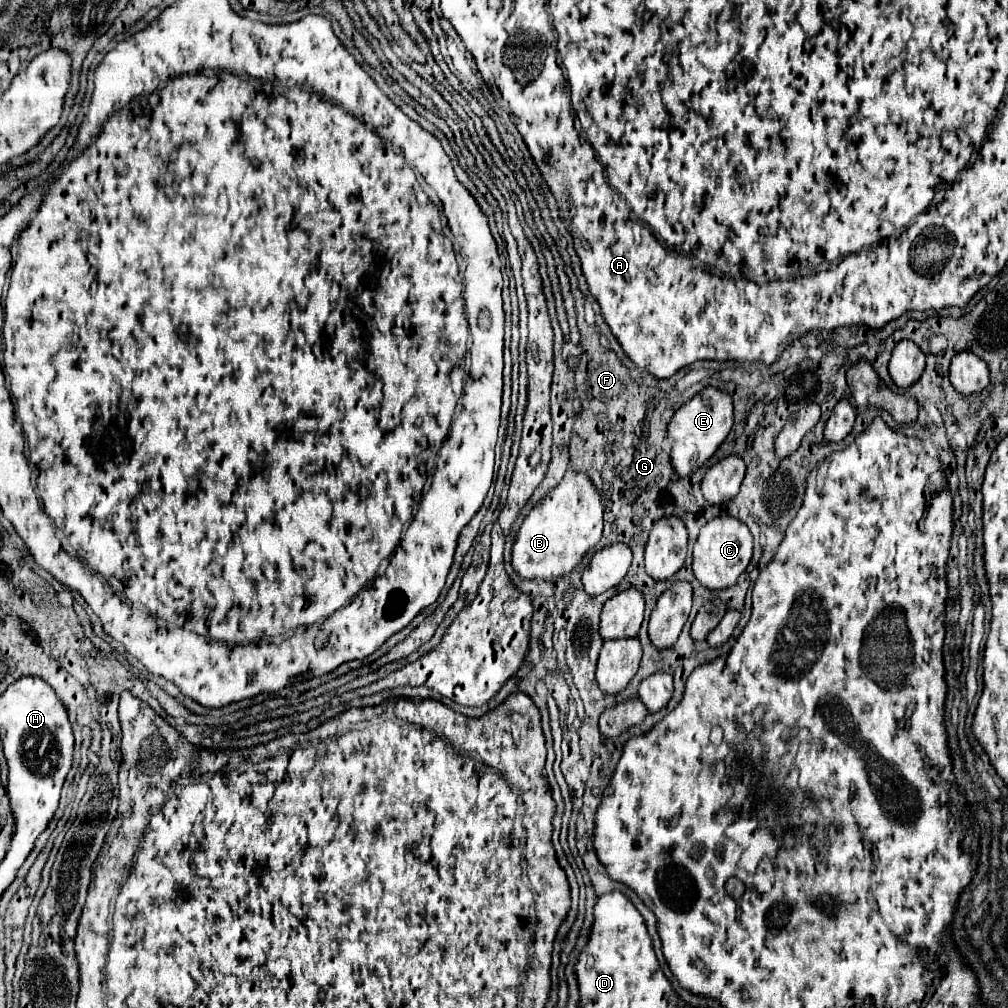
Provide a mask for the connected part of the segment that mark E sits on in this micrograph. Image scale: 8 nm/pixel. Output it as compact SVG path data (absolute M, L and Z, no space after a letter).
M716 387L702 389L686 405L682 405L674 413L668 425L668 439L672 443L670 457L678 475L688 477L702 463L706 463L720 447L720 443L726 439L726 435L730 433L730 427L732 427L732 397Z

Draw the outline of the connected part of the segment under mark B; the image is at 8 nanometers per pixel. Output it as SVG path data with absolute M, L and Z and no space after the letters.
M568 469L564 479L554 489L550 489L548 495L544 499L540 499L522 519L522 525L520 525L514 545L512 545L512 567L524 579L540 577L546 581L554 581L558 577L564 577L580 563L580 559L586 555L586 551L598 543L596 537L602 537L602 513L604 513L604 507L602 507L598 489L592 483L592 479L584 471Z

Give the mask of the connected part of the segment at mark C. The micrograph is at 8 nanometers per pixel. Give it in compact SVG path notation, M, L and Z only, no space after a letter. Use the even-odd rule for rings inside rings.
M718 515L710 519L706 527L702 527L696 539L692 569L696 573L696 579L708 589L726 589L738 581L738 577L746 571L750 559L752 559L750 529L740 519L734 519L730 515Z

